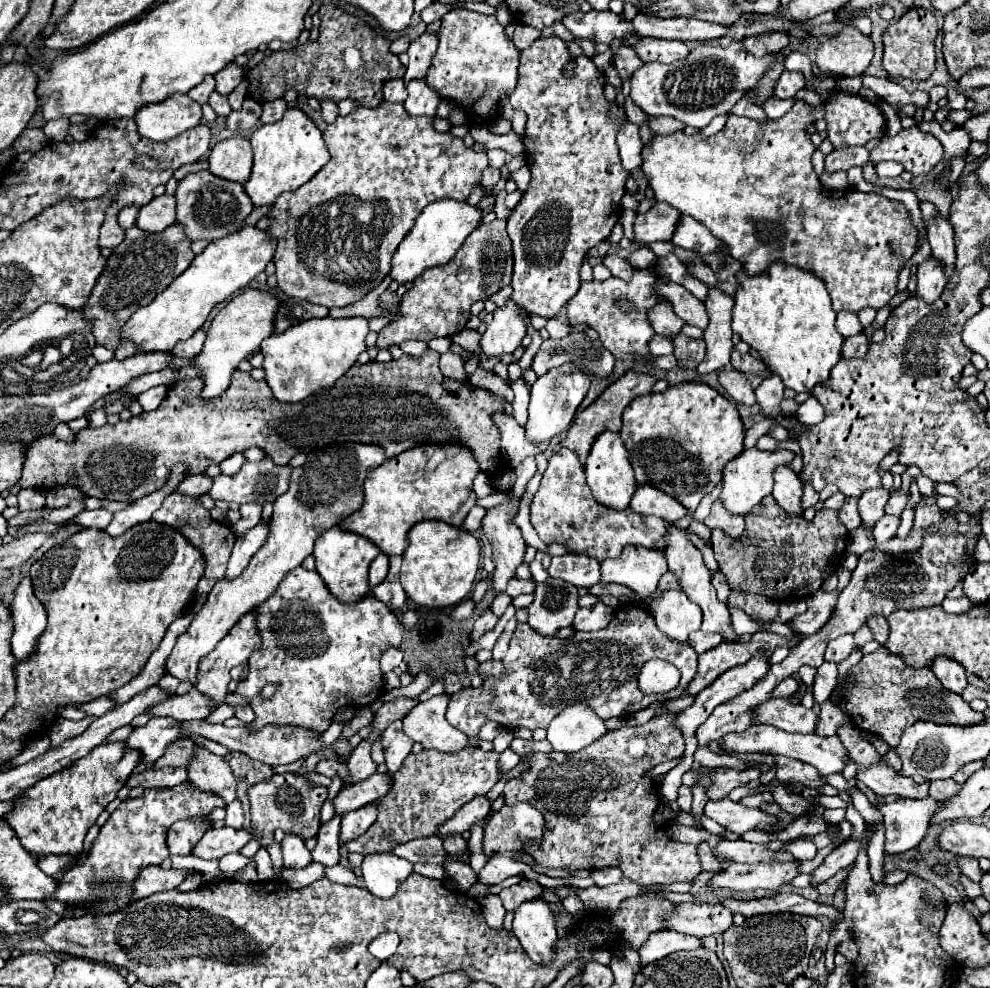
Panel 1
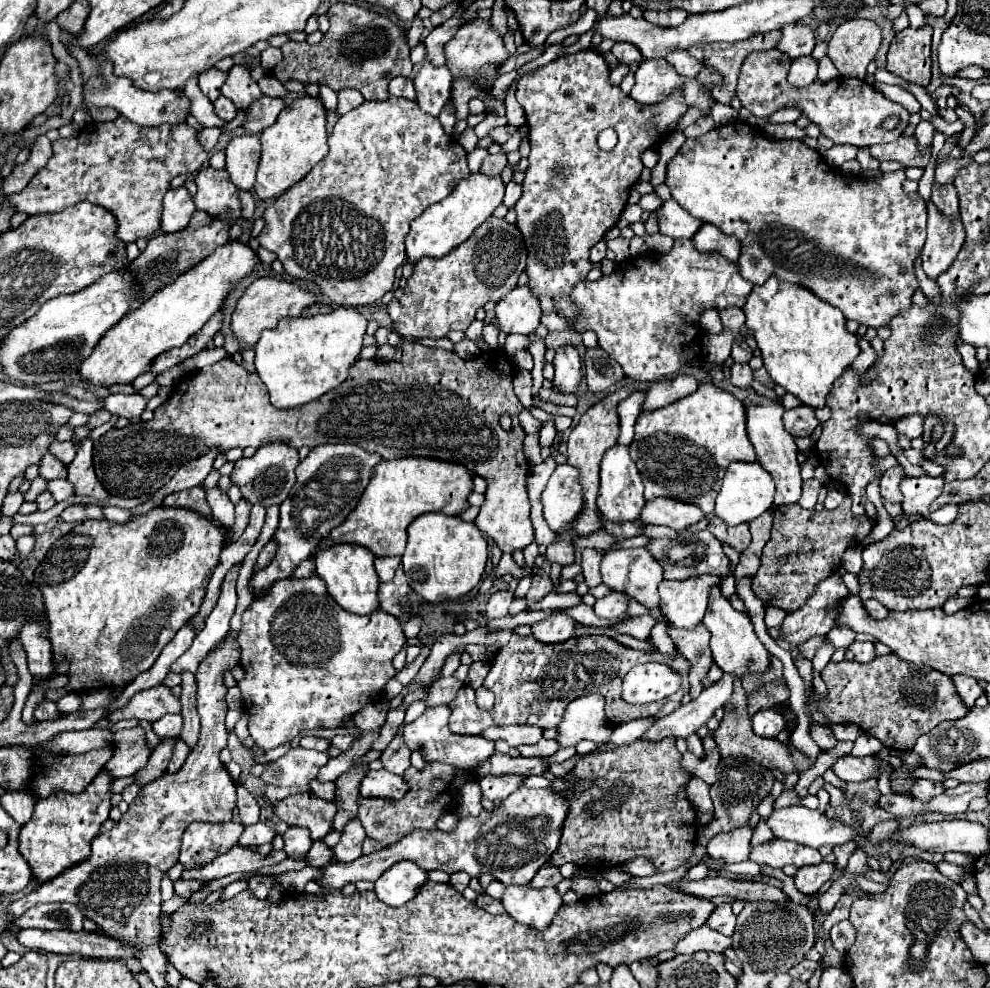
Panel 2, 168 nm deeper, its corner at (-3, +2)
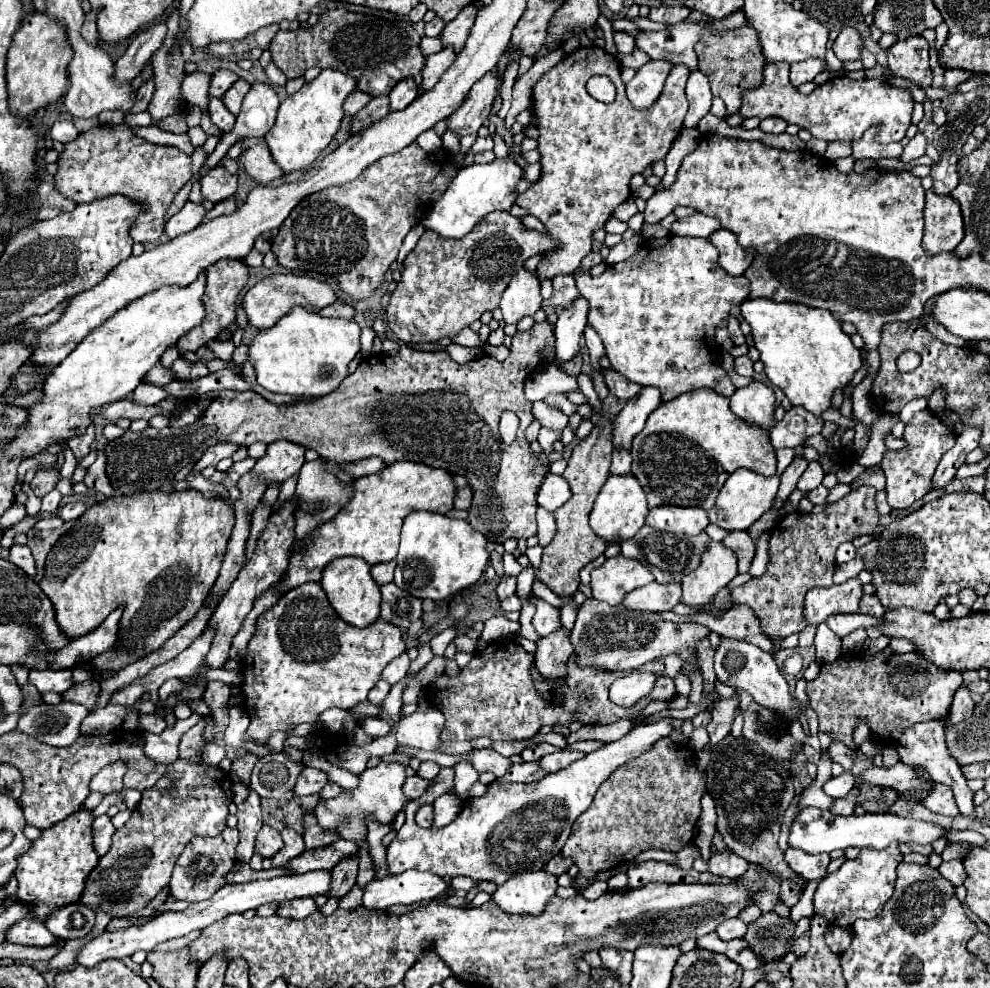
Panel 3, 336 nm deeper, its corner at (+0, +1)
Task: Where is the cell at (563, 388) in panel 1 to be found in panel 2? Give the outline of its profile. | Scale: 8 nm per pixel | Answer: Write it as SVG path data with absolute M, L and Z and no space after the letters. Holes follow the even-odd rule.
M564 345L556 349L554 357L554 379L552 379L552 391L560 395L578 395L580 381L582 381L582 367L580 367L580 355L574 347Z

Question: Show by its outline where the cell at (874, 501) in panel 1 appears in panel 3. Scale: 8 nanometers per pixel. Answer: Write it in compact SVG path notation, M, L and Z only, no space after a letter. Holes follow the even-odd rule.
M919 412L911 418L911 422L905 426L903 432L903 440L907 442L907 446L903 450L887 450L881 462L881 468L887 476L887 502L891 508L895 510L903 510L909 508L913 502L921 500L927 492L931 492L931 478L935 474L935 466L939 464L941 456L955 444L955 434L951 430L947 430L947 426L943 422L937 422L937 418L933 418L933 414L929 416L929 412Z

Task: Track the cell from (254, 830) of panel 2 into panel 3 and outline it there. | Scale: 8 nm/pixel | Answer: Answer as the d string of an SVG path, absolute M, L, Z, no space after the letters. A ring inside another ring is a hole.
M263 826L257 834L257 842L255 842L255 852L261 858L273 858L279 850L283 848L283 840L281 834L277 830L273 830L271 826Z

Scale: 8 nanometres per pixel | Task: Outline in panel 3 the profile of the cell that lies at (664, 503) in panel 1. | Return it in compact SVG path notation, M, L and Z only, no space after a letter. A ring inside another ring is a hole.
M659 506L649 510L647 526L675 536L697 536L705 532L705 528L709 526L709 518L701 508Z

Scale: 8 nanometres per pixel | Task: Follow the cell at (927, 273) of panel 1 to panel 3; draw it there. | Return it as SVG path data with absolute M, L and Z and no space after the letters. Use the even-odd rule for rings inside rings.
M929 190L925 202L923 248L929 254L951 252L957 248L963 236L963 216L959 204L951 196L943 198Z

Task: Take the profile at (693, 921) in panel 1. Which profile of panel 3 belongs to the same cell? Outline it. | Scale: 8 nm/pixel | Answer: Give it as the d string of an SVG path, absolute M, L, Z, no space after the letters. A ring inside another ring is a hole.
M731 918L725 920L717 926L717 936L723 940L733 940L733 938L743 938L743 934L747 932L747 924L739 918Z

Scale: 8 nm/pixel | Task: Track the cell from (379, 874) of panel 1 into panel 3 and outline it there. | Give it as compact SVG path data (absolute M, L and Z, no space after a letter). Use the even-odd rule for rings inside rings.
M407 870L383 880L373 880L365 888L363 906L369 910L387 910L395 904L413 904L437 898L449 890L449 884L431 872Z

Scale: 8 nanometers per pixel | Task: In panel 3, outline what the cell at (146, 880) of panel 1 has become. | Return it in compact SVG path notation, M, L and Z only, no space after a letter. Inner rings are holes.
M337 840L335 844L321 850L305 850L301 856L291 860L287 866L293 874L311 870L331 870L343 858L359 858L359 848L353 842Z

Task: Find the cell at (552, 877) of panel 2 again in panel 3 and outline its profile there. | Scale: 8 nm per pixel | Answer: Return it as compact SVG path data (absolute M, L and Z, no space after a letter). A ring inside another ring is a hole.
M557 854L555 858L551 858L551 862L547 862L545 870L547 870L549 874L561 876L561 874L565 874L571 866L573 866L573 860L571 860L571 858L563 858L561 854Z

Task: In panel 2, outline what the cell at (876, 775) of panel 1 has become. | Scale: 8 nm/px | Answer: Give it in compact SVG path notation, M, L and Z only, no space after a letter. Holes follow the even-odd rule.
M918 779L918 781L912 783L910 793L912 793L912 797L916 797L916 799L920 799L920 801L928 801L928 799L932 799L934 795L944 793L944 789L942 789L940 783L934 783L934 781L928 781L928 779Z

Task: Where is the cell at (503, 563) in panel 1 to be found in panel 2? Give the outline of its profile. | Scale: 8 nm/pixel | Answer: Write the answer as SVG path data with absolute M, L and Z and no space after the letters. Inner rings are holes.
M412 341L412 351L408 353L408 345L404 347L404 357L402 361L392 361L392 363L382 363L382 361L376 361L376 359L370 359L370 361L356 361L352 367L350 367L350 375L348 379L338 385L336 389L332 389L330 393L322 395L318 401L310 401L308 405L302 405L298 409L276 409L270 399L268 399L268 389L266 385L260 381L258 375L252 375L248 373L242 365L236 365L232 359L222 359L210 367L204 367L200 371L194 371L190 375L184 375L178 379L178 387L172 391L172 395L168 397L168 401L164 405L160 405L156 411L154 411L154 417L150 421L140 421L140 423L130 423L122 429L116 429L112 427L108 433L104 433L98 441L94 441L94 471L100 479L100 483L104 485L104 489L110 493L110 495L116 495L116 497L142 497L142 495L152 495L154 491L158 491L162 485L166 485L166 481L172 479L172 475L178 471L180 465L184 465L186 461L190 459L196 459L200 455L206 455L208 451L212 449L218 449L220 453L226 453L234 447L262 447L266 443L284 443L284 445L290 445L294 449L300 449L302 445L306 447L316 447L316 445L326 445L326 443L352 443L352 445L358 445L366 451L376 451L378 455L382 455L382 459L400 459L400 457L436 457L436 459L444 459L444 461L454 461L454 463L462 463L466 465L468 471L472 471L474 475L480 475L488 481L488 489L486 489L486 501L484 505L480 507L480 513L476 517L476 527L488 535L500 549L502 553L514 553L514 551L522 551L526 545L530 545L534 541L534 529L532 529L532 523L530 523L530 503L528 503L528 493L526 493L526 475L530 471L528 467L528 461L524 457L524 451L522 451L522 441L524 441L524 431L518 423L518 413L522 411L522 403L518 401L518 397L514 395L514 389L512 389L512 365L508 361L508 355L500 349L488 349L484 351L482 355L478 355L476 359L470 359L470 361L464 361L460 359L454 351L446 351L446 349L436 349L436 347L422 347L420 343L414 343ZM508 413L512 417L512 429L504 429L500 425L500 417Z

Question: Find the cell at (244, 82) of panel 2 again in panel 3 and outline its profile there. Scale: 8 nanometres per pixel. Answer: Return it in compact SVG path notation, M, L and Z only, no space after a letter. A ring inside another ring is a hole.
M237 80L237 82L225 92L223 104L229 108L231 114L235 114L235 116L239 114L241 102L243 102L243 98L245 98L247 92L249 92L249 82L245 82L245 80Z

